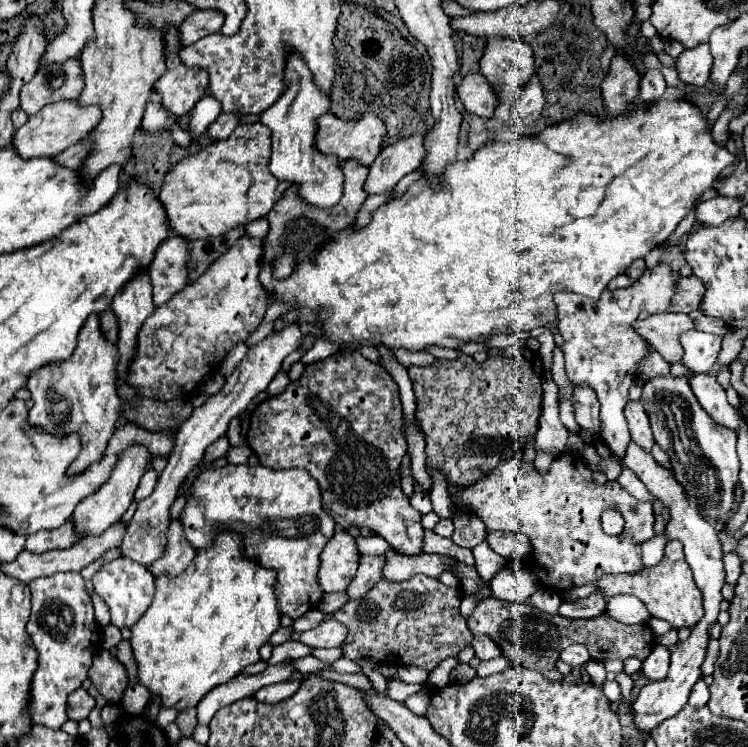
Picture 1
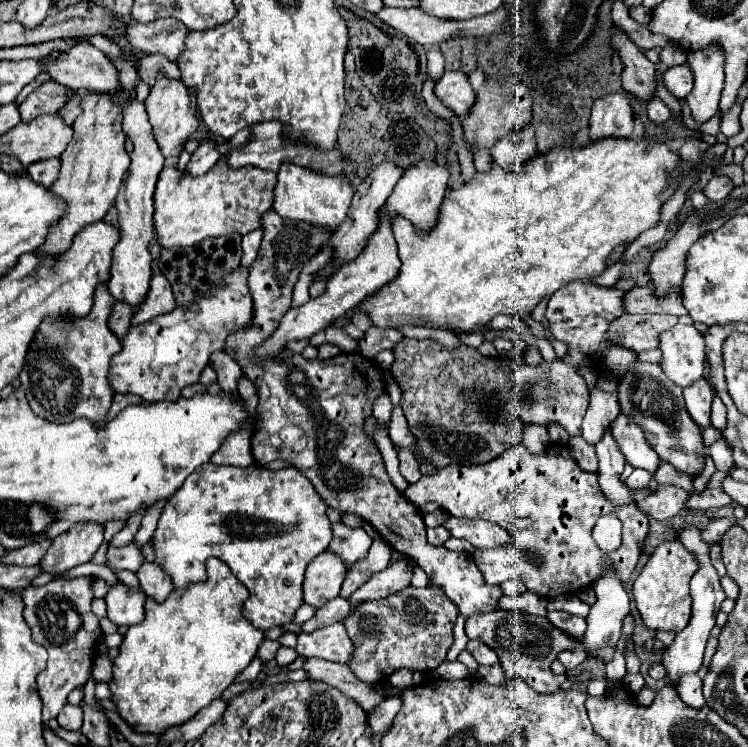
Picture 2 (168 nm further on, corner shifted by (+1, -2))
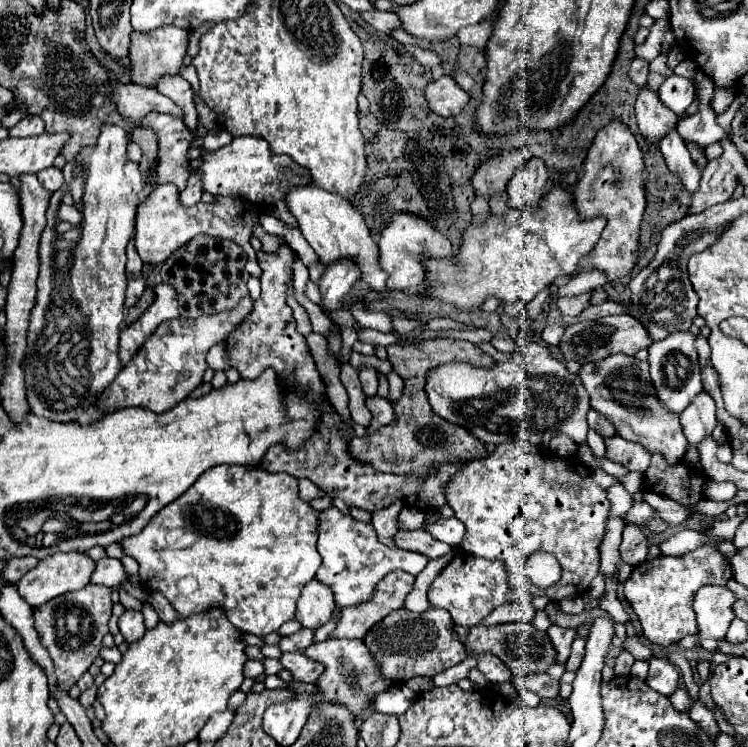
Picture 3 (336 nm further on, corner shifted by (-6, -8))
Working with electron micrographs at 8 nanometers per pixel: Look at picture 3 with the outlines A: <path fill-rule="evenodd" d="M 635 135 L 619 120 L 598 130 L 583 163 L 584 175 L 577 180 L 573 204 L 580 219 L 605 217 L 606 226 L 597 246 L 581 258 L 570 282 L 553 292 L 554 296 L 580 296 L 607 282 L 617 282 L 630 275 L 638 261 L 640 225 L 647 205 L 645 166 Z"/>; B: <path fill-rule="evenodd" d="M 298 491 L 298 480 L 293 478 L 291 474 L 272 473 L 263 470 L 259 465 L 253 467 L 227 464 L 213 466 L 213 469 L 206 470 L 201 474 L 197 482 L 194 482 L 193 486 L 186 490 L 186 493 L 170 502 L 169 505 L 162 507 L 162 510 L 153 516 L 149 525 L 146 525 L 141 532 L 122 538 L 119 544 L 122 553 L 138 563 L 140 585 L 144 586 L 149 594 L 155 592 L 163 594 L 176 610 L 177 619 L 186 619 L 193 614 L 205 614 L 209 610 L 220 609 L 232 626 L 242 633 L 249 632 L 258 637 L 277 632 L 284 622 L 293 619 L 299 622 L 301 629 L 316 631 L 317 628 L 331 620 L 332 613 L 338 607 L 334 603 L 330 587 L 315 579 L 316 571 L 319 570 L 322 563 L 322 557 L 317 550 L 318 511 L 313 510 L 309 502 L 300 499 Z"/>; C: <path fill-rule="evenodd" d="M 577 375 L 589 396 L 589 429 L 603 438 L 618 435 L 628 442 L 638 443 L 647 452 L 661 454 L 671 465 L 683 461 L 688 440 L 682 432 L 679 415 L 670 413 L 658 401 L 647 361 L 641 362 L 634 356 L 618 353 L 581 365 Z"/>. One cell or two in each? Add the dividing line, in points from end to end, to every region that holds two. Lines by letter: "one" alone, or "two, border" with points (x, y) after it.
A: two, border (574, 275), (580, 271), (597, 269), (603, 273), (607, 281)
B: two, border (314, 579), (299, 593), (295, 605), (295, 618)
C: two, border (591, 409), (593, 408), (601, 413), (613, 425), (616, 434)

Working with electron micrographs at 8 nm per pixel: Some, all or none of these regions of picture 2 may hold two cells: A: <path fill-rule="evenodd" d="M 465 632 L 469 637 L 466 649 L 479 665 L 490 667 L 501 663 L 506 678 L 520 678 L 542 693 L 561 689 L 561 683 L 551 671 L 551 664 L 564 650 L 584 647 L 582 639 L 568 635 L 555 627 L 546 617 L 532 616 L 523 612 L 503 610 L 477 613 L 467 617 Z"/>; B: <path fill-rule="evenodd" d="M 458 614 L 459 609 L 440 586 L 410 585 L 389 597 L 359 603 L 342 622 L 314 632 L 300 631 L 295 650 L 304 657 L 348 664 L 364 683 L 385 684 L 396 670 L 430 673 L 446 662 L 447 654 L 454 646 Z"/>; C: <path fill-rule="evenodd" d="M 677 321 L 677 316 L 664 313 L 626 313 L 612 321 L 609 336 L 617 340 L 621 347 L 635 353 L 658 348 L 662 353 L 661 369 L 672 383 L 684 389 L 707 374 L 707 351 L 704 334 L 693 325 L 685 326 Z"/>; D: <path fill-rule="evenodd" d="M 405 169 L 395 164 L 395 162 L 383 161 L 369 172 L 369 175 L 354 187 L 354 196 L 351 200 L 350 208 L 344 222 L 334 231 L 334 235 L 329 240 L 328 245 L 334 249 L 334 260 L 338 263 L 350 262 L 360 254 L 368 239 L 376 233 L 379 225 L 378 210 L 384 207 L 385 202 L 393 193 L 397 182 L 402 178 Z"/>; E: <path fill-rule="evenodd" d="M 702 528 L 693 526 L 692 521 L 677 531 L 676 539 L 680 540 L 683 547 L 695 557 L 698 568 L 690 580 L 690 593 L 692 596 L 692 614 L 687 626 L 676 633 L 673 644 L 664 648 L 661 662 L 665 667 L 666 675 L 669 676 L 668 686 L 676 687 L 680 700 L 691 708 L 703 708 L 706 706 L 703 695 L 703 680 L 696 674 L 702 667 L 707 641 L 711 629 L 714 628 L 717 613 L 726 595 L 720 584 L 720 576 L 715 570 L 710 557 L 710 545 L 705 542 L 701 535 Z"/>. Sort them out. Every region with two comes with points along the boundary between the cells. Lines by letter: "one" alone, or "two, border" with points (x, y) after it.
A: two, border (470, 639), (478, 639), (488, 645), (495, 652), (498, 662)
B: two, border (342, 622), (353, 647), (348, 663)
C: two, border (677, 323), (668, 327), (660, 334), (658, 337), (658, 348)
D: one
E: two, border (695, 673), (685, 673), (678, 680), (676, 687)

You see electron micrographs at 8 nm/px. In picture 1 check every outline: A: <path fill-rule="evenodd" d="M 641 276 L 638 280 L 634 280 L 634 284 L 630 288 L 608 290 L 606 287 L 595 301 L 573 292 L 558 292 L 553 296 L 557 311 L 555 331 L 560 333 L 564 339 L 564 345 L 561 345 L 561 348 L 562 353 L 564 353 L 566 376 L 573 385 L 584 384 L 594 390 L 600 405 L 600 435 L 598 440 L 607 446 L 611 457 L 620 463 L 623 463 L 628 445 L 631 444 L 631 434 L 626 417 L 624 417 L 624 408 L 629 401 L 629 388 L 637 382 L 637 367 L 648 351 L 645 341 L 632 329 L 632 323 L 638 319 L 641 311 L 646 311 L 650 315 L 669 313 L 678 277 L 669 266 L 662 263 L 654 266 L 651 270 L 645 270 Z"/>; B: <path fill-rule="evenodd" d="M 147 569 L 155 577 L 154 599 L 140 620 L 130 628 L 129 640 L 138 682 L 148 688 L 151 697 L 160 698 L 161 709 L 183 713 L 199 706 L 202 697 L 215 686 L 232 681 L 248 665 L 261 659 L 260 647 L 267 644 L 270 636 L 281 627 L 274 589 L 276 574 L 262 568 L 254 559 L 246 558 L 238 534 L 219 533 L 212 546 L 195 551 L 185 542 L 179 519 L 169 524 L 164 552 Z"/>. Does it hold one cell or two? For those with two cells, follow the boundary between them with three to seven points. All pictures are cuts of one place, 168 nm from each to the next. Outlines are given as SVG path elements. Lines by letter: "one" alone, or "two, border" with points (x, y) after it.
A: one
B: two, border (198, 552), (178, 574), (173, 577), (163, 575), (155, 578)

